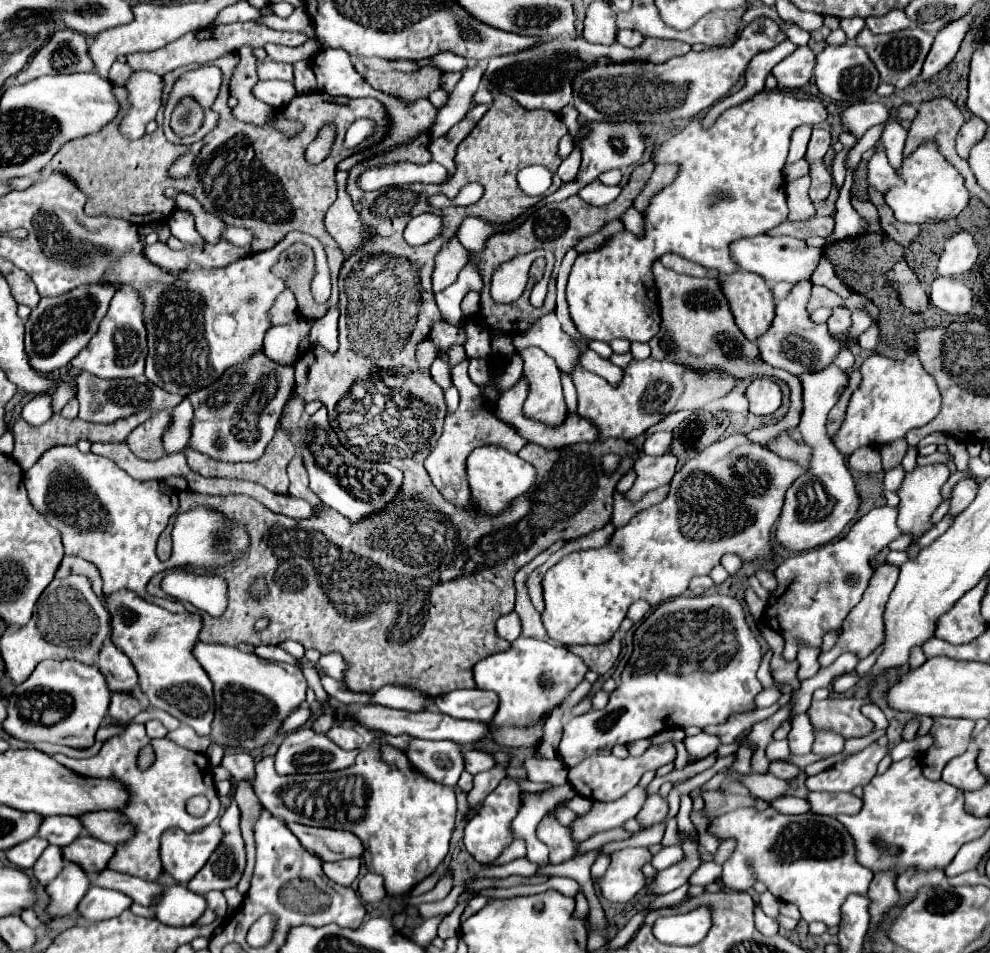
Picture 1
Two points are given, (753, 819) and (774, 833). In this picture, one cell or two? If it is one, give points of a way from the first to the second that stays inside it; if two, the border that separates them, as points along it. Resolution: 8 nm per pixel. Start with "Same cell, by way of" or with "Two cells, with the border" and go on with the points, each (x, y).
Same cell, by way of (762, 832)

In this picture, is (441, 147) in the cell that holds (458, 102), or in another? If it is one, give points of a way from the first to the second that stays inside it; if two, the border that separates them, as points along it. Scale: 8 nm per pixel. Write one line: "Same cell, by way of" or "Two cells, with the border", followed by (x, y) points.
Two cells, with the border (431, 139), (445, 136), (458, 122), (463, 120), (473, 107), (477, 107), (477, 104)

